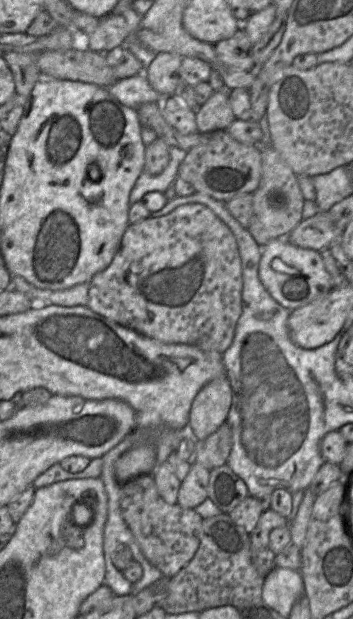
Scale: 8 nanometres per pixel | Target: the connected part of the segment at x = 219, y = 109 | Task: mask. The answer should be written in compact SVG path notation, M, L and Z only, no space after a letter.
M226 89L214 91L195 112L197 130L200 133L226 130L235 119L229 102L229 91Z

